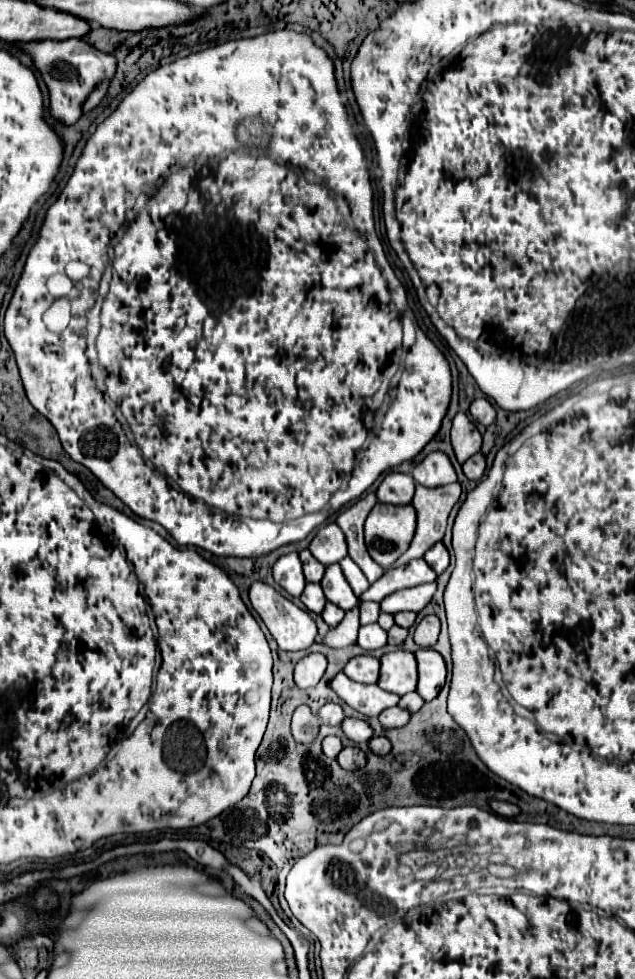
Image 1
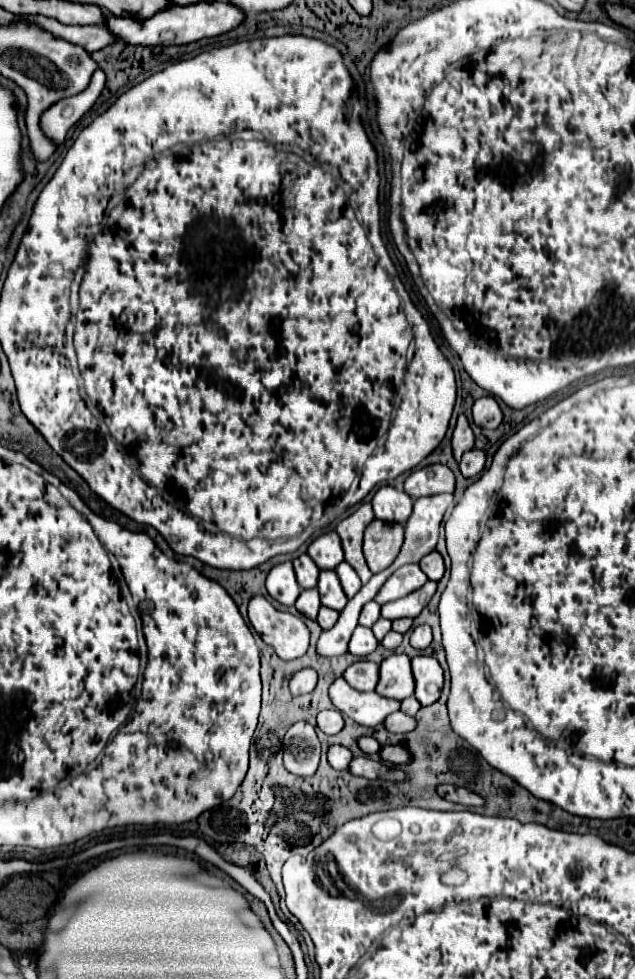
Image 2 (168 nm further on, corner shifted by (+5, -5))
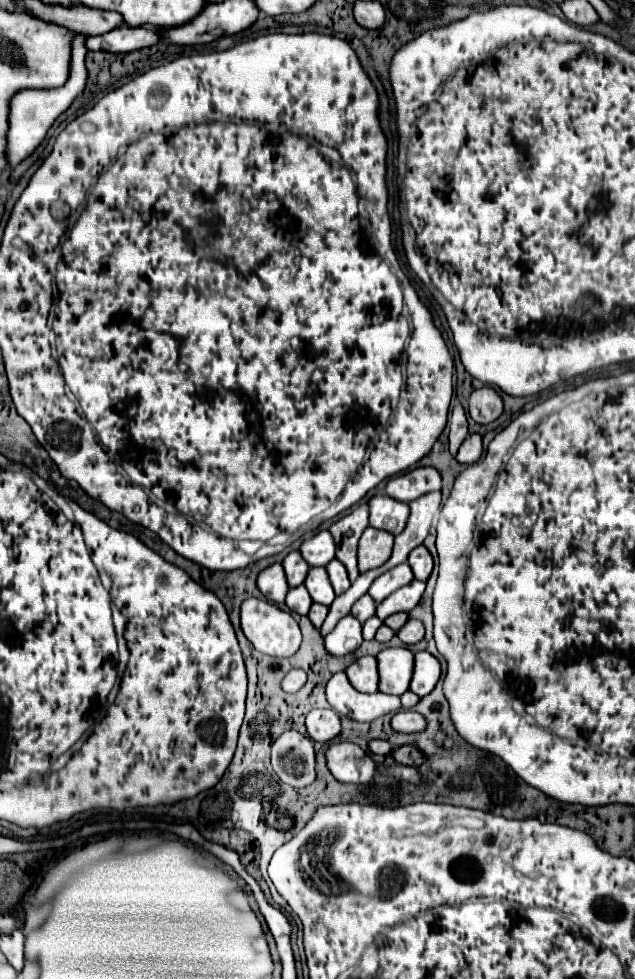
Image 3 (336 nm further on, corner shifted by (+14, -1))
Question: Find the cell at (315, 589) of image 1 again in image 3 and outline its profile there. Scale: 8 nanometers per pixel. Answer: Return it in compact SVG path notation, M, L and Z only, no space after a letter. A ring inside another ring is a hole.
M297 586L297 588L291 588L289 590L285 604L293 612L297 612L297 614L307 614L309 612L309 606L313 604L313 600L311 600L311 596L309 596L309 592L307 592L305 586Z

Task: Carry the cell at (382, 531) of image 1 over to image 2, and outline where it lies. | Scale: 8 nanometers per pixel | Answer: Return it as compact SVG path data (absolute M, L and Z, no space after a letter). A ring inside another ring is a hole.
M372 520L364 532L364 556L370 570L376 574L388 568L398 556L404 542L404 526L384 520Z

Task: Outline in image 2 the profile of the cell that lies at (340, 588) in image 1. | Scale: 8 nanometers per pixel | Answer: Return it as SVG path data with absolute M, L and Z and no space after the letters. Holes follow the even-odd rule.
M324 570L320 572L320 580L318 580L318 592L320 592L320 600L324 606L332 608L332 610L342 610L348 602L346 594L342 592L342 586L340 586L340 580L336 576L334 570Z

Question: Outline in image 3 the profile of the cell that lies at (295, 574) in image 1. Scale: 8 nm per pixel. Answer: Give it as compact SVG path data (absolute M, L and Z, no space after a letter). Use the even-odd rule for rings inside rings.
M273 564L269 568L265 568L259 578L257 578L257 586L261 590L261 594L267 600L273 600L277 604L285 602L285 596L289 592L289 584L285 580L285 572L281 564Z

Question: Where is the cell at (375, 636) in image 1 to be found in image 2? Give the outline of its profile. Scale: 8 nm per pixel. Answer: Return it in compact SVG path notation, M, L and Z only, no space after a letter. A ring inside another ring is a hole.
M358 626L352 634L352 640L350 640L350 646L348 646L348 652L354 654L354 656L368 656L370 652L374 652L378 648L378 640L374 636L374 632L370 628L364 628L364 626Z

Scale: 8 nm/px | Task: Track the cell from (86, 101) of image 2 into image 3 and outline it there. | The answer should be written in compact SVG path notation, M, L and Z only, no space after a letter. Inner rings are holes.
M75 34L71 40L71 62L69 62L69 78L61 88L51 88L51 90L19 90L11 96L9 100L9 130L7 130L7 148L5 148L5 158L9 168L17 166L23 158L27 158L45 138L47 130L51 128L51 124L55 122L55 118L59 114L63 114L71 102L83 92L85 88L85 80L87 80L87 72L85 72L85 34Z

